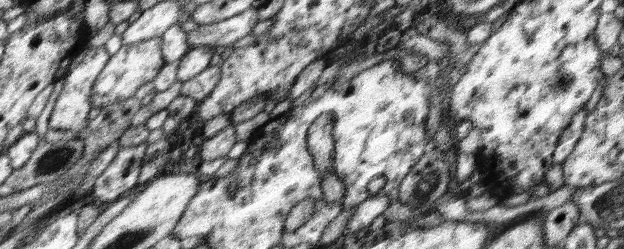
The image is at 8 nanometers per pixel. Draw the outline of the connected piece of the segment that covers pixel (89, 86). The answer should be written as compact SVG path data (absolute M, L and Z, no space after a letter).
M105 46L90 48L87 51L85 58L65 78L63 91L57 99L49 128L65 131L66 134L73 133L74 135L88 132L91 127L91 121L94 118L95 103L93 103L93 96L95 95L96 83L111 59L112 55L110 55L110 51Z

